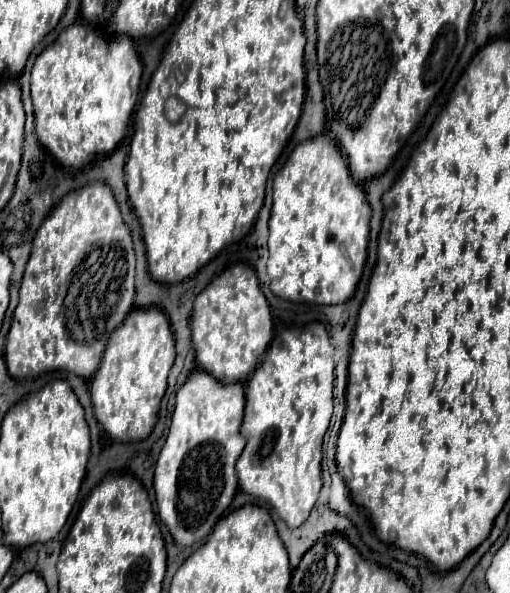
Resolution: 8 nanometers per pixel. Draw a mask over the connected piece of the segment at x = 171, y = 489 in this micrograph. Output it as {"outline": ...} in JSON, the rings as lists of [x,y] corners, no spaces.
{"outline":[[[196,369],[176,395],[176,409],[168,439],[154,471],[158,515],[170,529],[176,545],[188,547],[208,539],[222,513],[238,493],[236,459],[246,447],[240,433],[244,419],[244,385],[222,385],[206,371]]]}

